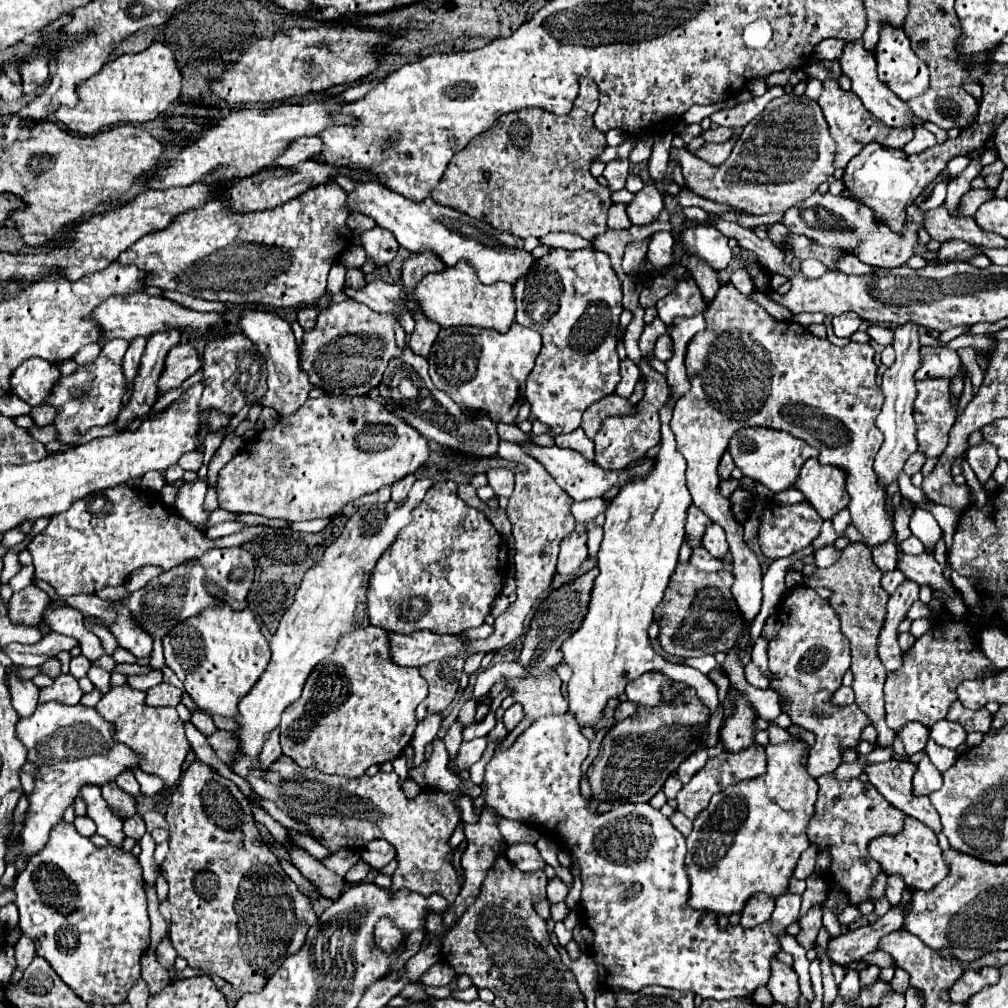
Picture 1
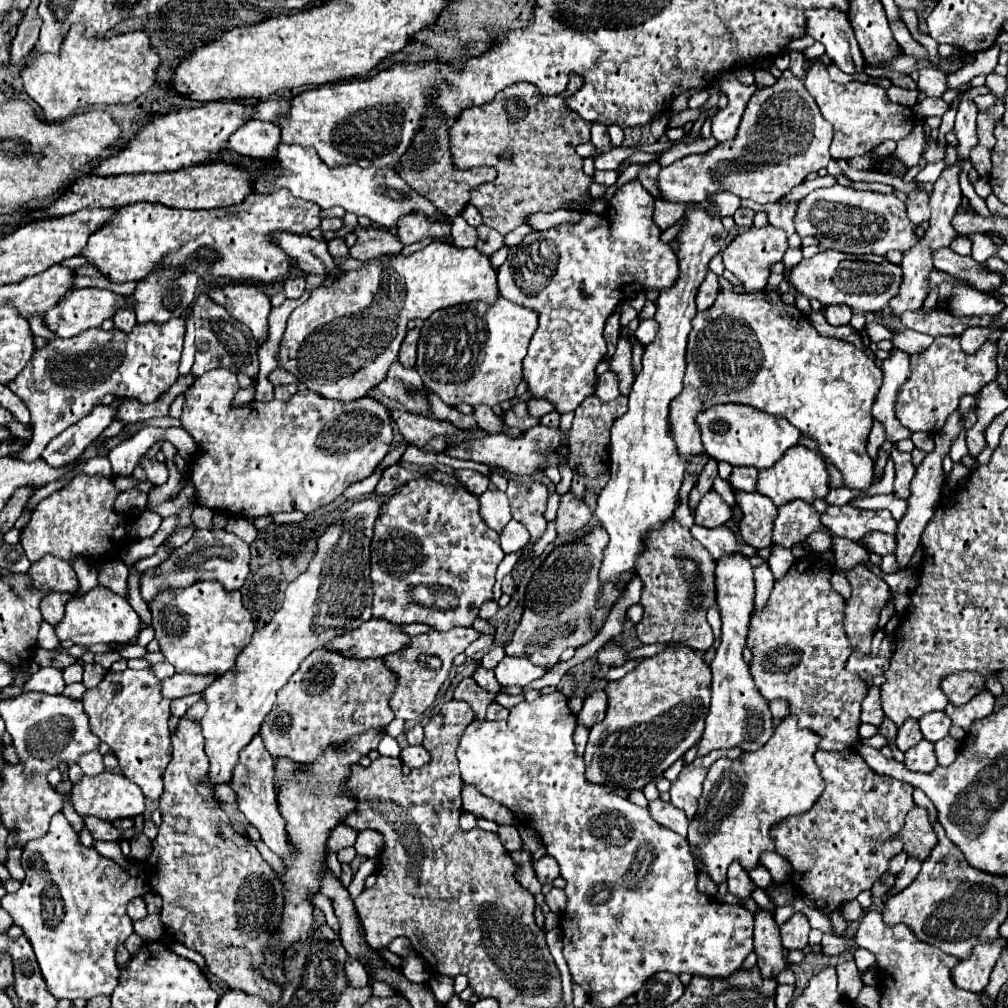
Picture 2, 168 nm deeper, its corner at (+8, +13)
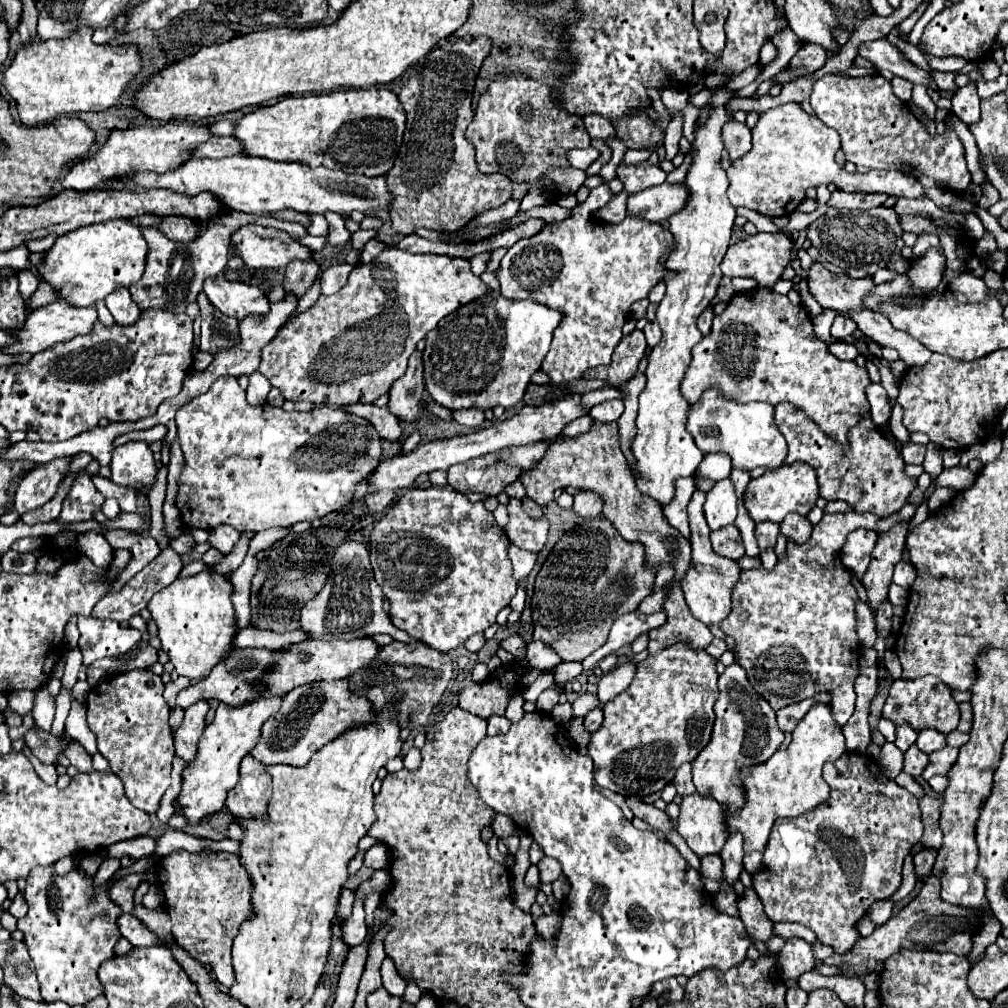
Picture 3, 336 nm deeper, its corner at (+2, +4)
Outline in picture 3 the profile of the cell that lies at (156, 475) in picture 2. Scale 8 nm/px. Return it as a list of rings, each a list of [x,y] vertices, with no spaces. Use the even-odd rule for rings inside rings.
[[[129,441],[113,451],[109,479],[117,485],[137,487],[145,483],[151,487],[157,467],[153,463],[153,451],[145,441]]]

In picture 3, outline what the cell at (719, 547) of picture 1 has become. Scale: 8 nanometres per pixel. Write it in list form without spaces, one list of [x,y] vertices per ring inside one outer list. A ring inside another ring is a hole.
[[[729,477],[717,481],[715,487],[707,493],[703,513],[705,513],[707,525],[711,527],[711,531],[721,529],[721,527],[735,521],[735,517],[737,517],[737,495],[735,495],[733,481]]]

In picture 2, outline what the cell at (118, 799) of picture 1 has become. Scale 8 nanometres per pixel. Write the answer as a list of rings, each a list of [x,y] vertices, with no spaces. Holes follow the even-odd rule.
[[[93,750],[91,754],[85,754],[83,758],[79,758],[79,762],[77,762],[77,764],[81,766],[83,774],[87,774],[87,776],[99,776],[99,774],[103,774],[103,772],[105,772],[103,756],[101,756],[97,750]]]

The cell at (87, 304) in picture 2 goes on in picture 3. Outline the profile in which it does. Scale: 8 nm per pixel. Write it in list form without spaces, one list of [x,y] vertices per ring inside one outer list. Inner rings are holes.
[[[61,301],[49,303],[49,305],[39,307],[27,315],[25,323],[13,333],[15,343],[1,347],[1,353],[5,353],[5,355],[21,355],[21,353],[35,355],[59,341],[69,341],[77,335],[87,335],[93,329],[95,321],[97,321],[97,311],[93,305],[91,307],[69,307],[67,303],[61,303]]]

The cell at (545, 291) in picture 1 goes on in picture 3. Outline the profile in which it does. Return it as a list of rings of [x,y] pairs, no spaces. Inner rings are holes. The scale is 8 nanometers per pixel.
[[[607,185],[595,187],[587,197],[589,201],[577,205],[567,219],[545,225],[529,239],[519,239],[497,269],[501,295],[509,299],[529,299],[533,295],[539,303],[563,315],[541,365],[553,383],[579,379],[585,369],[611,363],[631,305],[645,299],[651,287],[665,275],[673,275],[659,263],[667,245],[673,247],[673,235],[661,229],[659,223],[645,223],[641,219],[625,219],[619,225],[597,221],[593,211],[601,209],[609,197]]]

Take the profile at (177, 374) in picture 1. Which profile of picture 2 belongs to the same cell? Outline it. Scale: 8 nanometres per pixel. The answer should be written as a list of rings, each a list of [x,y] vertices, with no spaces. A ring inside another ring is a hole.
[[[173,318],[165,324],[137,324],[131,334],[121,334],[121,330],[115,328],[111,332],[95,328],[75,338],[51,340],[45,348],[35,350],[31,366],[27,366],[27,370],[23,370],[9,386],[27,404],[33,428],[29,446],[25,446],[17,458],[23,458],[25,462],[39,458],[57,434],[85,418],[101,404],[105,394],[137,398],[143,404],[155,402],[179,378],[177,368],[183,340],[185,322],[183,318]]]

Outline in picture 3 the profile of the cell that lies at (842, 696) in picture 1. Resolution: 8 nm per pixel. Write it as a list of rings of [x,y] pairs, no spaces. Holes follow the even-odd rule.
[[[927,675],[919,677],[915,681],[907,681],[903,677],[895,679],[889,691],[889,697],[883,705],[883,717],[893,721],[897,727],[903,723],[909,723],[915,731],[923,729],[935,729],[939,733],[951,733],[957,729],[959,723],[959,705],[951,697],[951,689],[941,683],[941,679]]]

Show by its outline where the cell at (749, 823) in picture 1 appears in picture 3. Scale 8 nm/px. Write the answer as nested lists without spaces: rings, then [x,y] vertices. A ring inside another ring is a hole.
[[[815,703],[795,727],[793,741],[787,749],[777,751],[769,761],[761,765],[741,769],[741,781],[745,783],[747,803],[737,815],[727,813],[729,833],[741,831],[745,839],[745,851],[763,853],[775,819],[799,817],[801,813],[825,803],[825,797],[829,797],[831,789],[823,781],[821,769],[827,761],[837,761],[845,751],[845,735],[835,723],[831,707],[825,703]]]

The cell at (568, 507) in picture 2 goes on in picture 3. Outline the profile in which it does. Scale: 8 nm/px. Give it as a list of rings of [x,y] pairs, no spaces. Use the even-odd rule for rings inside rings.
[[[577,491],[575,493],[575,503],[573,503],[573,509],[577,513],[579,519],[595,519],[601,515],[601,509],[603,509],[603,499],[601,495],[597,495],[595,491]]]

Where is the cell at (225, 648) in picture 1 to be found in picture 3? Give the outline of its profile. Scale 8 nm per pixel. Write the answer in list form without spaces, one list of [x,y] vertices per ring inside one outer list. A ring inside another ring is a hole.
[[[203,571],[203,573],[197,573],[193,577],[177,579],[175,583],[171,583],[169,587],[161,589],[159,593],[155,593],[151,597],[147,609],[151,611],[151,617],[159,627],[161,649],[169,655],[169,661],[173,663],[173,667],[179,675],[185,675],[189,679],[207,677],[209,671],[215,667],[215,663],[221,661],[229,651],[233,651],[231,639],[235,637],[237,629],[235,629],[235,613],[233,613],[233,603],[231,603],[231,591],[233,591],[233,587],[223,575],[217,575],[213,571]]]

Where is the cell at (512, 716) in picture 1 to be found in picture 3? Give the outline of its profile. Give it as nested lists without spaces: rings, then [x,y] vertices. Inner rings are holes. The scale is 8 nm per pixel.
[[[489,717],[487,719],[487,735],[501,735],[505,731],[509,731],[511,721],[507,717]]]

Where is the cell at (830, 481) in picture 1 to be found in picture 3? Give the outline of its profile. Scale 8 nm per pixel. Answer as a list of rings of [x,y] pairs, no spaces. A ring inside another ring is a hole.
[[[793,463],[793,465],[785,465],[779,469],[771,469],[765,475],[751,479],[747,489],[745,489],[745,509],[749,513],[749,517],[755,523],[763,523],[763,521],[773,521],[773,523],[781,523],[789,513],[799,513],[799,515],[807,515],[817,501],[819,493],[817,493],[817,477],[813,467],[809,467],[807,463]]]

